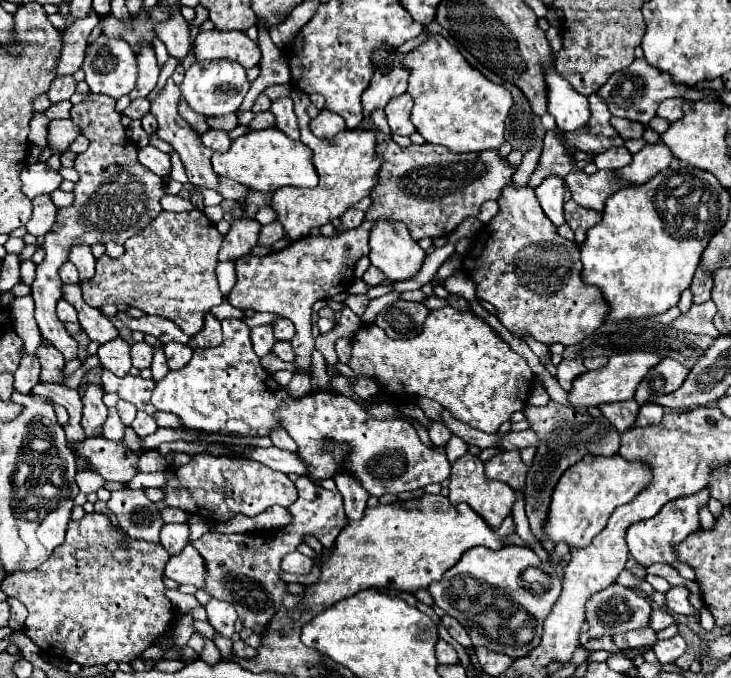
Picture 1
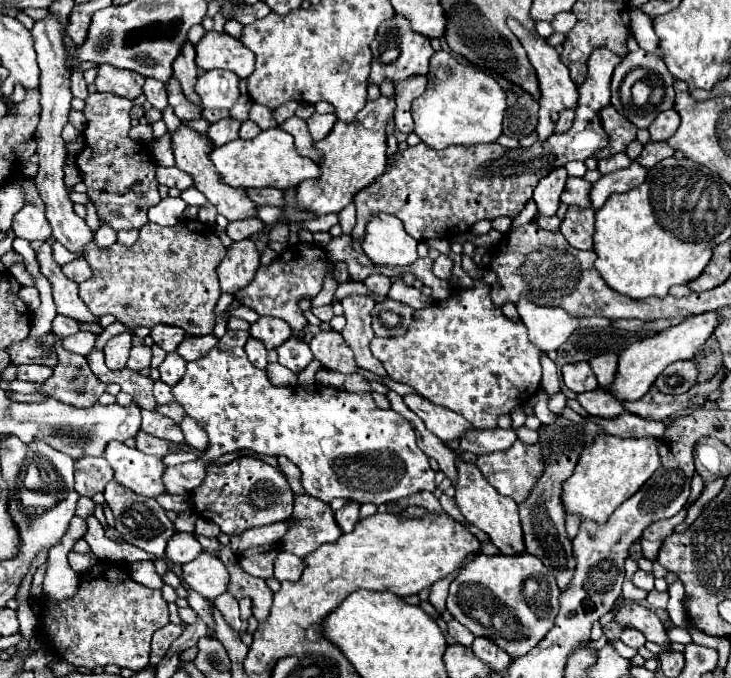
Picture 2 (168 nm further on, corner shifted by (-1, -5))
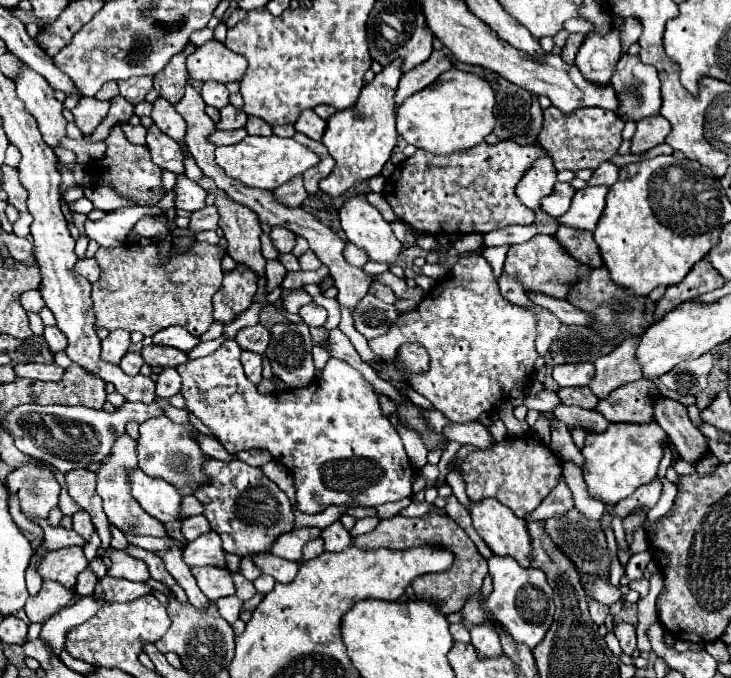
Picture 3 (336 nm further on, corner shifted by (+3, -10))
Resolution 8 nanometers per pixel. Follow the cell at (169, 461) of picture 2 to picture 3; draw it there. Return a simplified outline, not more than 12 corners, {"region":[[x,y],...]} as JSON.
{"region":[[246,450],[237,459],[261,467],[273,457],[266,450]]}

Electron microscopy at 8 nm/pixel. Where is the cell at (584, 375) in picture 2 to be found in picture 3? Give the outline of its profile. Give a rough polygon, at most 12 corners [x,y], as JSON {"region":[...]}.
{"region":[[563,363],[553,369],[559,387],[583,387],[593,363]]}

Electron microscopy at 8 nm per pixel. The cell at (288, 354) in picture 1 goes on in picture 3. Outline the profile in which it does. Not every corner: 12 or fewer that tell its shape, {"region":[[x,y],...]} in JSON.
{"region":[[275,323],[265,355],[291,389],[317,371],[307,323]]}

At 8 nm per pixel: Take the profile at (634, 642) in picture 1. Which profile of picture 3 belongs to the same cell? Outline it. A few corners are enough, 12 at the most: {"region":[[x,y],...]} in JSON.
{"region":[[617,623],[617,635],[623,653],[631,655],[637,649],[635,627]]}

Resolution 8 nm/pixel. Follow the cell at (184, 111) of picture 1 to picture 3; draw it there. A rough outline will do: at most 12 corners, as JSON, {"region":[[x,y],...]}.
{"region":[[187,43],[159,75],[155,89],[173,105],[185,93],[189,75],[185,59],[195,45]]}

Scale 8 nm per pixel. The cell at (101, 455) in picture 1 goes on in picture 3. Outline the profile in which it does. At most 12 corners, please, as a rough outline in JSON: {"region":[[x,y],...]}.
{"region":[[131,471],[131,493],[161,523],[181,519],[181,493]]}

